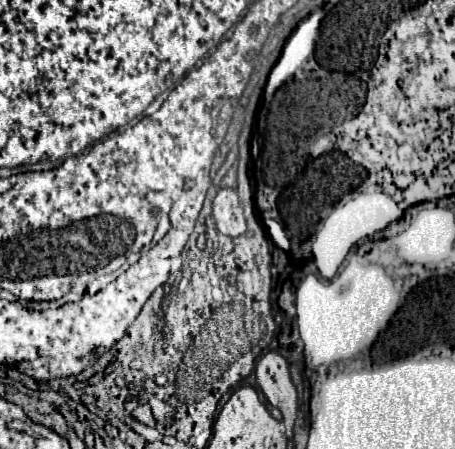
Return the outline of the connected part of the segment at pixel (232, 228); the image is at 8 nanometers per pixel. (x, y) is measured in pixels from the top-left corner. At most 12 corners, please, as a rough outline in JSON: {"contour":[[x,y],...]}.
{"contour":[[232,188],[218,190],[212,216],[220,234],[242,236],[246,218]]}

